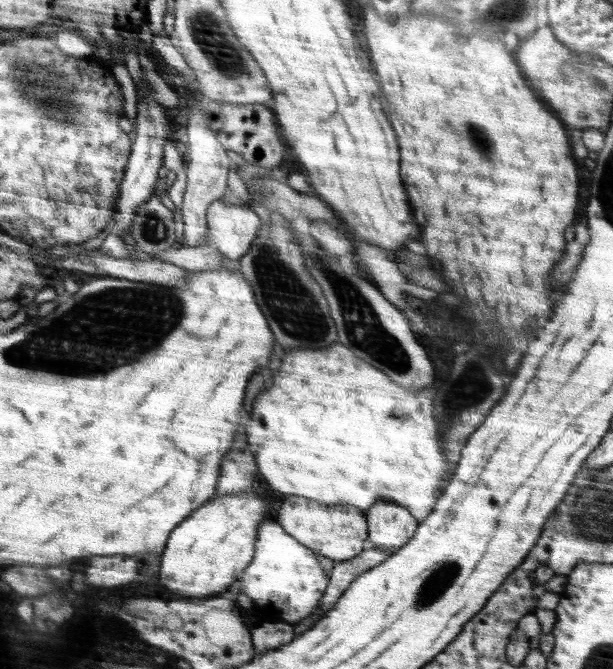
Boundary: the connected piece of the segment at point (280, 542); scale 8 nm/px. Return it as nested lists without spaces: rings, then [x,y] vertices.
[[[268,520],[259,527],[255,556],[237,581],[242,594],[252,598],[256,608],[292,624],[302,621],[318,606],[330,580],[330,573],[322,569],[315,550],[296,540],[277,520]]]

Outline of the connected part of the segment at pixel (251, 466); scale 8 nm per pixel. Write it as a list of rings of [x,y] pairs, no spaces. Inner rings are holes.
[[[246,446],[242,450],[232,450],[224,455],[223,472],[219,478],[218,490],[215,497],[240,493],[244,489],[252,487],[256,480],[258,465],[252,450]]]

